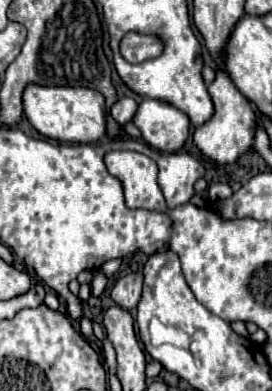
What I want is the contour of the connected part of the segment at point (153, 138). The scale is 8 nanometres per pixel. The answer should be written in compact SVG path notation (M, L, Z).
M143 99L143 103L137 107L133 123L139 127L141 137L155 149L159 151L177 151L181 149L181 145L185 143L187 135L189 135L189 117L175 109L173 105L165 103L165 101L157 101L157 99Z

